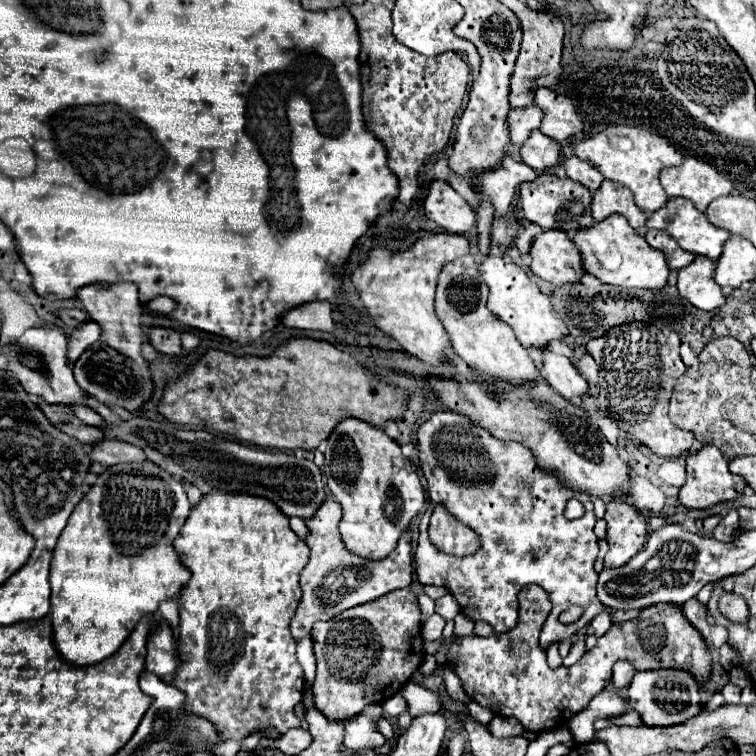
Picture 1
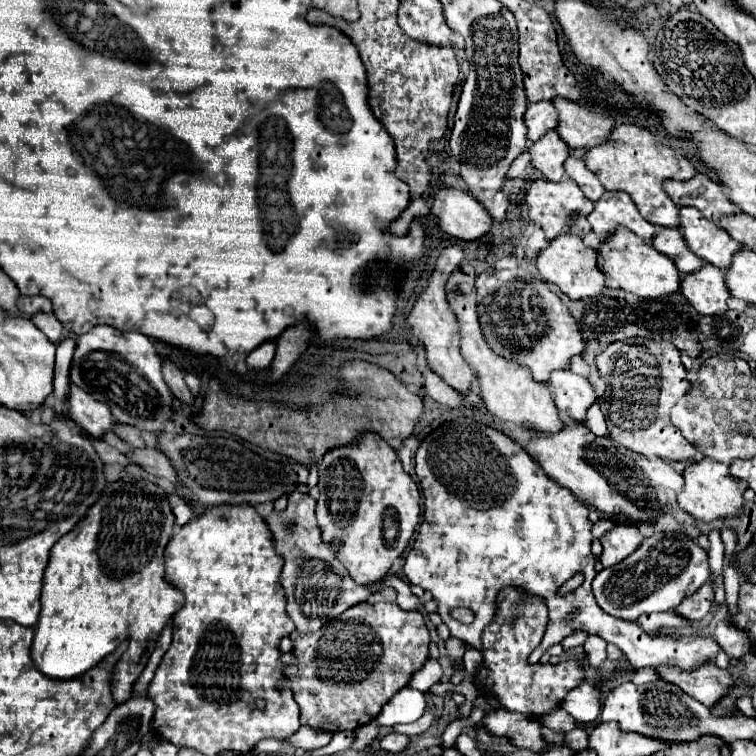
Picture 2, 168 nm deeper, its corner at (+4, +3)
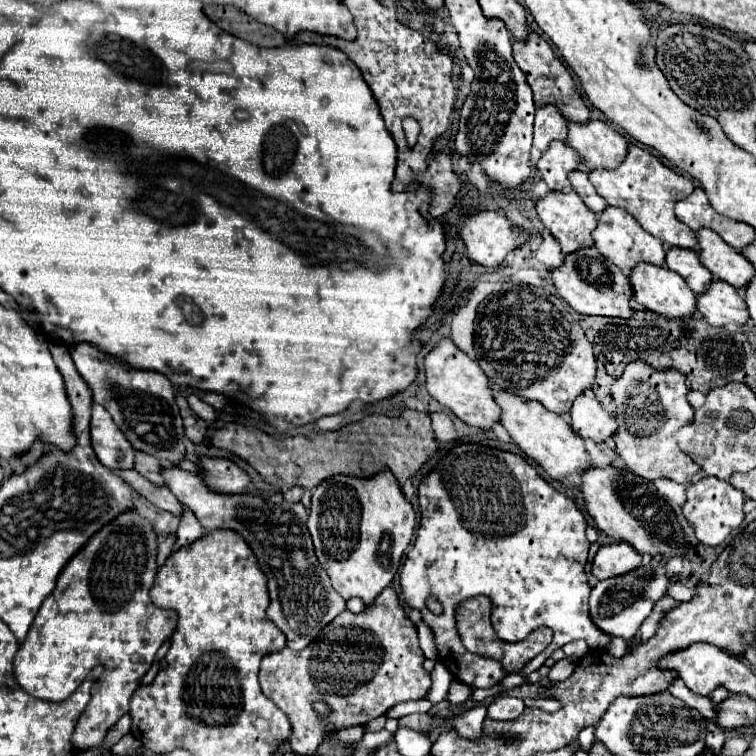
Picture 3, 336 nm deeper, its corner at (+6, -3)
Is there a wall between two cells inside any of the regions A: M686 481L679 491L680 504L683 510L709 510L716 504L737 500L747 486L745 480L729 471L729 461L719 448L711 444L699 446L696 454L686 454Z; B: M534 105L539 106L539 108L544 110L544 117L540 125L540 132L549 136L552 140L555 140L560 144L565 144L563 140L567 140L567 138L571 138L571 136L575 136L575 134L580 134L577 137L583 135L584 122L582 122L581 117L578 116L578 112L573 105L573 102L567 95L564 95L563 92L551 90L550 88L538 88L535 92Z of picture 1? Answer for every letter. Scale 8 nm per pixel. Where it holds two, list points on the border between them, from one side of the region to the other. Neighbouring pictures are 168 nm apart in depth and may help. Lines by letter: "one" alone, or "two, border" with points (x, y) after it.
A: one
B: one

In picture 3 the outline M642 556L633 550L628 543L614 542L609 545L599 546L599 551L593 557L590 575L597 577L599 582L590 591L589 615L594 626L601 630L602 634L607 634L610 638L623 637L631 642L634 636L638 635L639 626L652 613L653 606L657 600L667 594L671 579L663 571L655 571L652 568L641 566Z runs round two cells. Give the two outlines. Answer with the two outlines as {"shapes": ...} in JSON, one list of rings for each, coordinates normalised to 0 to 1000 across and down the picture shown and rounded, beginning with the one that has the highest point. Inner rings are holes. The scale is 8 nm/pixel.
{"shapes":[[[[812,717],[792,722],[792,729],[784,737],[780,761],[796,769],[832,759],[848,749],[848,737],[831,718]]],[[[845,749],[832,759],[792,769],[780,782],[779,813],[786,828],[807,844],[824,843],[835,849],[844,840],[845,828],[862,811],[869,794],[882,786],[888,766],[877,755]]]]}

